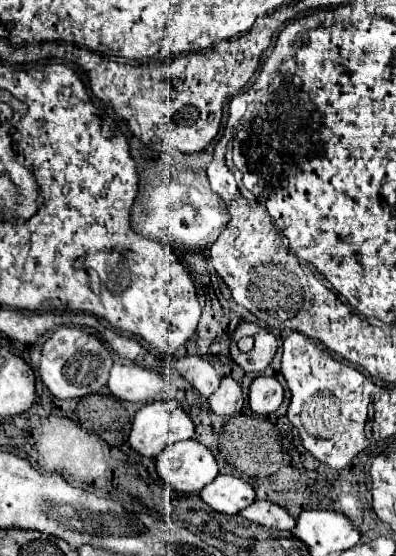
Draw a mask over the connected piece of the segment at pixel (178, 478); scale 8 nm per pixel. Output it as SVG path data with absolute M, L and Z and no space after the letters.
M196 439L178 441L158 457L160 475L180 493L202 491L216 475L218 465L212 451Z

